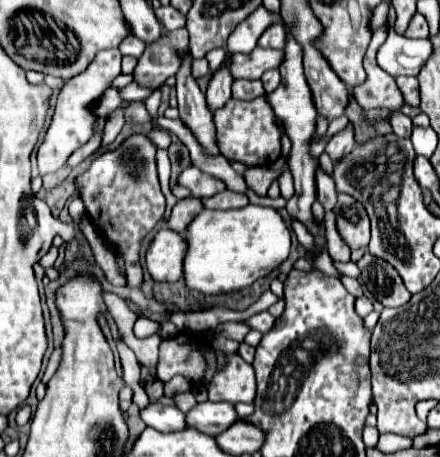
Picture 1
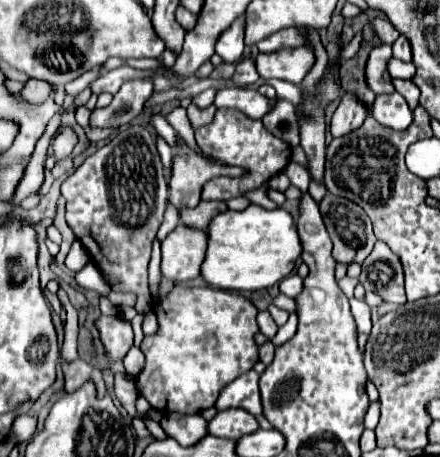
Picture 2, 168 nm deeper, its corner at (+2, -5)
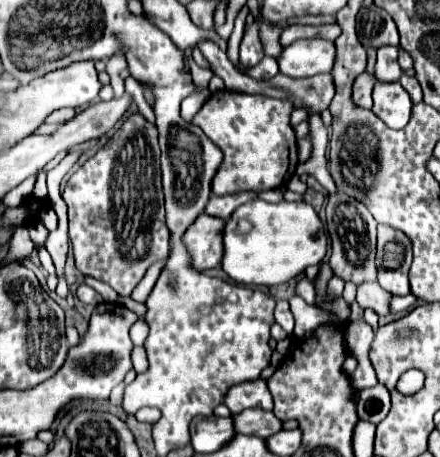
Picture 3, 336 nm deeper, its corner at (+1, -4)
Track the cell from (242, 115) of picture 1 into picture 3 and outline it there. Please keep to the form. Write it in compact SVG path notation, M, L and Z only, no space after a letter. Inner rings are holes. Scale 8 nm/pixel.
M217 91L213 93L207 103L201 107L201 111L193 117L193 125L201 127L203 133L215 143L223 152L223 163L213 177L213 193L215 195L227 195L227 193L239 193L239 191L267 191L275 189L281 183L287 183L289 175L295 173L297 167L297 143L295 133L289 125L289 115L293 111L293 105L287 101L277 101L263 95L243 95L237 91Z

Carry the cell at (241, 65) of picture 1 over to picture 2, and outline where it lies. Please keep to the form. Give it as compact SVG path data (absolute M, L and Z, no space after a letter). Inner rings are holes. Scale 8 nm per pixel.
M310 46L282 48L270 54L256 56L256 68L262 80L280 78L292 84L300 84L304 76L312 70L314 62L316 62L316 56Z

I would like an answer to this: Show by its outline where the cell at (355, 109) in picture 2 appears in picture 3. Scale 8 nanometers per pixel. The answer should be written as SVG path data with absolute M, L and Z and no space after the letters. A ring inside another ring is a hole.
M361 73L355 83L353 83L353 103L361 109L371 109L373 107L373 99L371 99L371 89L375 85L375 77L373 75L367 75L367 73Z

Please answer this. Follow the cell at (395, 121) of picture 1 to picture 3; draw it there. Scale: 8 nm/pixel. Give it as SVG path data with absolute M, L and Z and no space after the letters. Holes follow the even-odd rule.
M375 83L373 113L391 129L403 129L409 123L411 99L401 83Z

